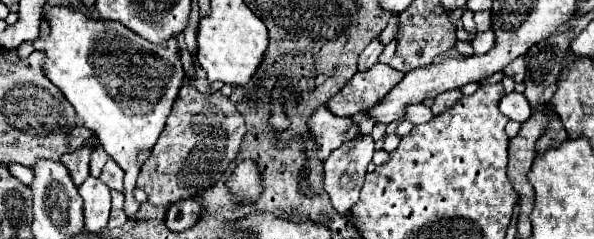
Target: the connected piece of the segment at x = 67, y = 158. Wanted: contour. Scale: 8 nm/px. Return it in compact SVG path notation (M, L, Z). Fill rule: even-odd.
M86 146L86 148L82 148L82 150L76 150L76 152L72 152L72 154L64 154L64 156L60 158L60 162L68 168L70 178L76 182L76 186L80 186L80 184L90 176L90 172L88 172L90 152L92 152L92 148Z

